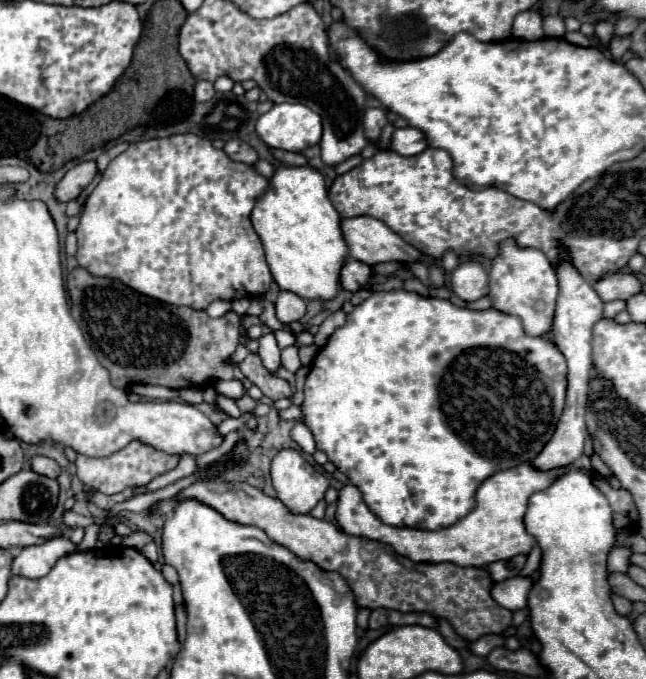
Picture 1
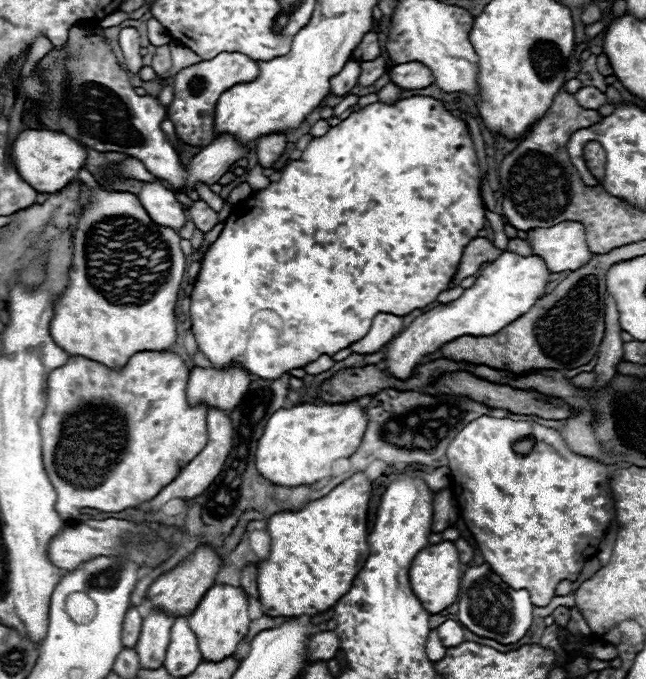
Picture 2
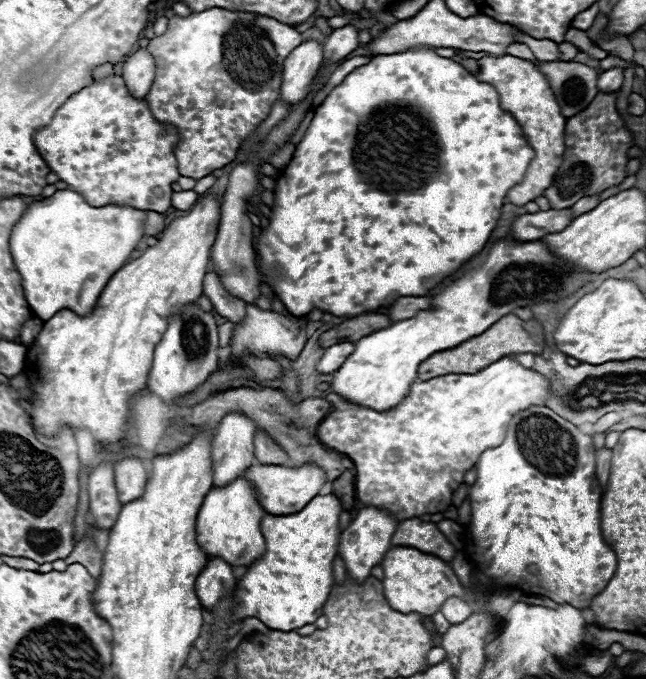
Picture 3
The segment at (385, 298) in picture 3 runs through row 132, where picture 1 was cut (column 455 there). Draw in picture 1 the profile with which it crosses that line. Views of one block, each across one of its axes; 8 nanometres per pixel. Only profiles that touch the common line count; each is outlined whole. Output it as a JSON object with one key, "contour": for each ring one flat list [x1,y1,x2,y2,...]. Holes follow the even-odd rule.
{"contour":[[404,288,400,290,392,290,392,292,374,292,372,296,368,296,362,304,354,306,354,310,350,314,346,314,346,322,344,326,338,326,332,336,328,338,328,342,318,350,318,354,314,356,314,362,312,362,312,368,306,376,306,384,304,384,304,404,302,404,302,422,312,430,314,434,314,440,316,440,316,448,322,450,328,460,344,474,348,474,348,480,350,484,354,484,366,506,370,508,370,512,374,516,378,516,384,524,388,526,404,526,404,528,418,528,418,530,440,530,440,528,446,528,446,526,452,526,456,524,460,518,464,518,474,506,476,506,476,500,474,500,474,494,476,494,476,488,492,474,500,472,500,470,506,470,506,468,514,468,518,464,524,464,524,462,530,462,534,460,540,450,544,448,544,444,552,438,554,434,554,428,556,428,556,422,564,410,564,398,566,398,566,358,564,354,556,348,556,344,552,344,550,340,544,340,544,338,532,338,528,336,524,330,522,330,522,322,518,316,512,316,512,314,504,314,496,308,488,308,488,310,470,310,470,308,460,308,460,306,454,306,450,300,442,300,442,298,432,298,432,296,420,296,416,292,408,292]]}

